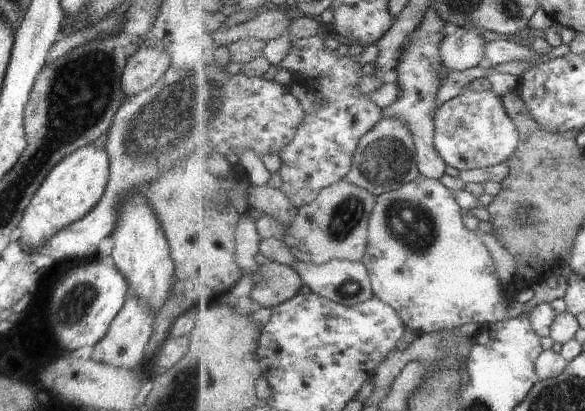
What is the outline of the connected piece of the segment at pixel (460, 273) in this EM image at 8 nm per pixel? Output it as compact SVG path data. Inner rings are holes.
M419 175L419 178L401 186L396 191L386 192L377 197L377 202L374 204L374 211L370 218L370 244L367 249L366 255L362 263L368 268L372 287L374 288L375 296L383 300L384 303L391 305L402 317L403 322L414 329L414 331L428 332L435 334L445 329L457 329L462 327L463 324L471 324L471 322L490 322L495 323L501 321L501 289L503 284L499 281L497 276L497 268L495 262L489 254L489 250L481 244L481 240L475 234L477 230L471 231L465 224L461 217L461 206L457 204L456 196L453 191L446 188L440 181L427 178L426 176Z

